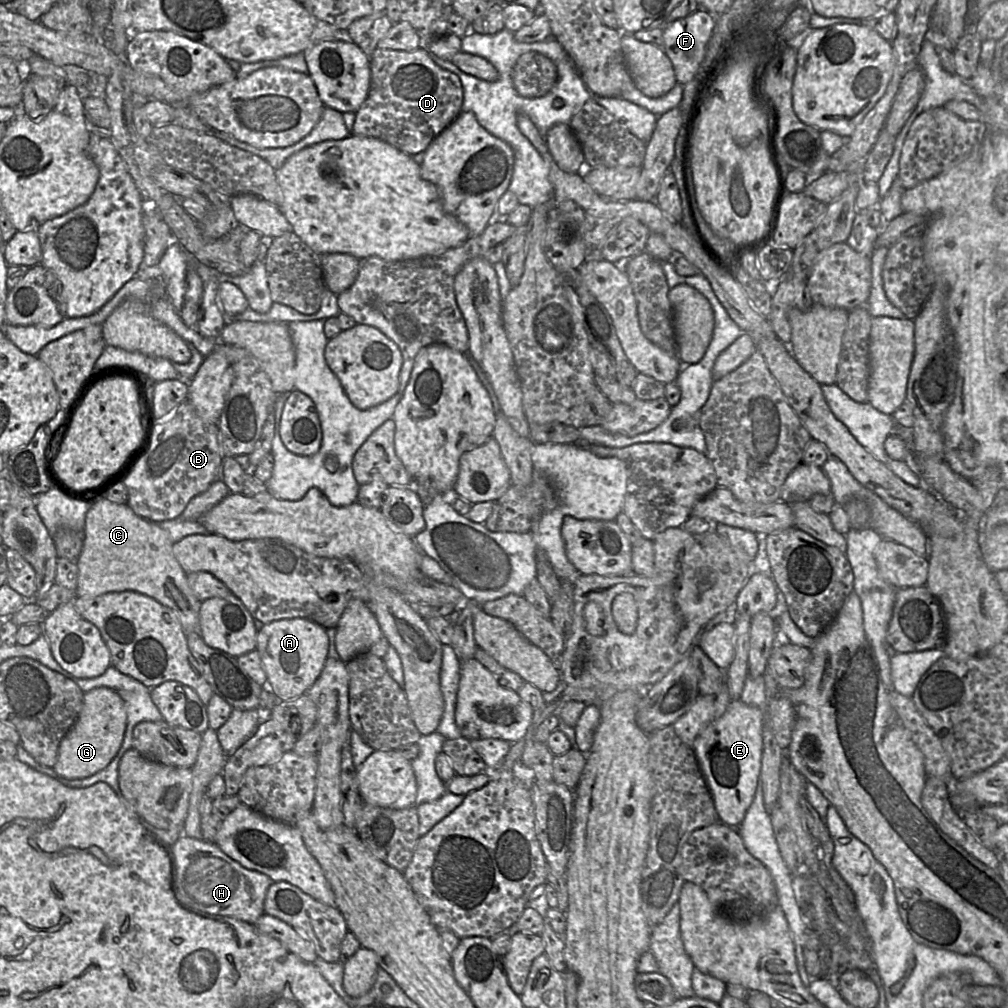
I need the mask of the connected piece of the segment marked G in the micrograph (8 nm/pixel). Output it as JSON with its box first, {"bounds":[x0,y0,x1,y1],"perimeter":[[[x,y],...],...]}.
{"bounds":[53,687,126,779],"perimeter":[[[98,687],[86,692],[75,723],[59,745],[53,770],[63,778],[80,779],[104,769],[121,747],[126,722],[125,703],[115,691]]]}

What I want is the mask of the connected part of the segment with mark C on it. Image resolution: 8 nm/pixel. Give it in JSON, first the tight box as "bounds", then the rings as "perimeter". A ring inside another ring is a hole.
{"bounds":[77,498,202,633],"perimeter":[[[108,498],[93,503],[86,514],[84,545],[79,558],[77,598],[91,598],[110,592],[134,591],[157,600],[172,609],[185,633],[199,632],[199,612],[202,601],[190,589],[187,574],[173,554],[173,542],[158,523],[137,515],[128,504],[117,504]]]}

